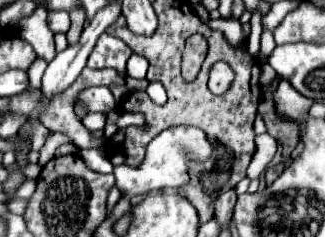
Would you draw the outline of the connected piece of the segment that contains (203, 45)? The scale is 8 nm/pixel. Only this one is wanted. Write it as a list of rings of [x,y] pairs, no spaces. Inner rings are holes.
[[[189,36],[185,42],[183,62],[181,62],[181,74],[185,82],[195,80],[205,56],[207,56],[207,42],[203,42],[203,36]]]

